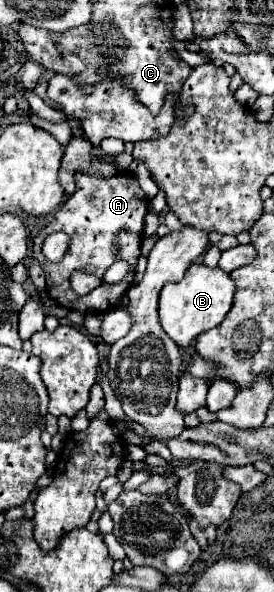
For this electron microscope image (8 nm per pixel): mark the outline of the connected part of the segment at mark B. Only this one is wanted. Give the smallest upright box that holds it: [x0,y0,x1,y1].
[158,264,234,346]

